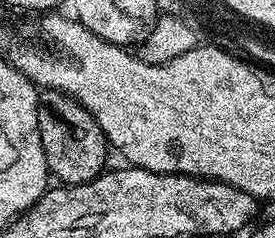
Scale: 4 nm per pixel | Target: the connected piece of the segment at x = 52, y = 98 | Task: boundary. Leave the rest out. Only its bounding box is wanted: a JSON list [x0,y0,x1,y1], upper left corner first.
[37,89,106,186]

